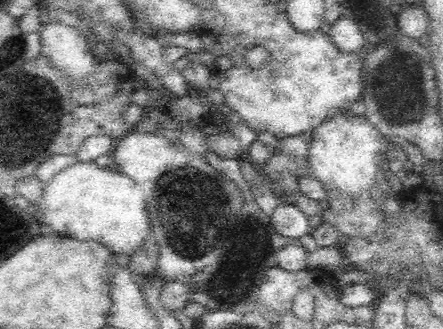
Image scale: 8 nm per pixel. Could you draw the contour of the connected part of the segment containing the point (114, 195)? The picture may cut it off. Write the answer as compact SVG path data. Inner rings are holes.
M94 161L75 163L54 176L43 189L43 194L30 209L39 213L39 221L59 235L80 241L105 245L114 255L128 254L141 249L151 238L149 214L145 201L133 179L123 173L97 167Z

